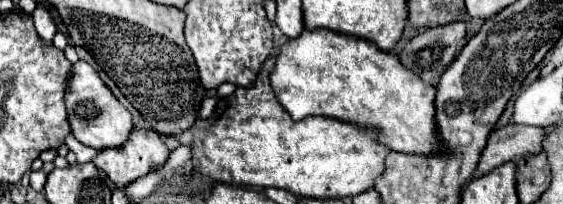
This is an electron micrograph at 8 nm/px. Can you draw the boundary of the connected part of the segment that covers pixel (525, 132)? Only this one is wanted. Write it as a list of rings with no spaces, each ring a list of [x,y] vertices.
[[[508,123],[506,127],[492,131],[476,165],[474,177],[482,177],[490,169],[496,169],[498,165],[514,157],[522,157],[526,153],[540,153],[544,135],[544,129],[534,129],[516,123]]]

